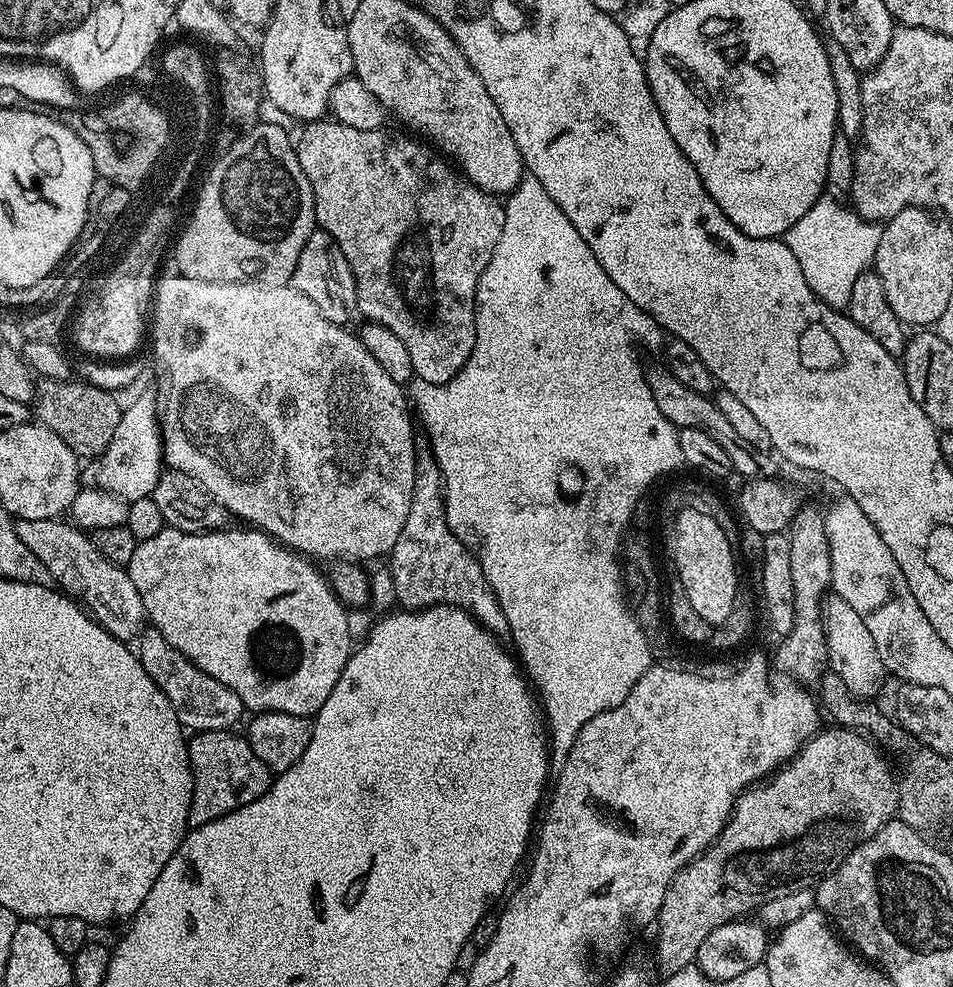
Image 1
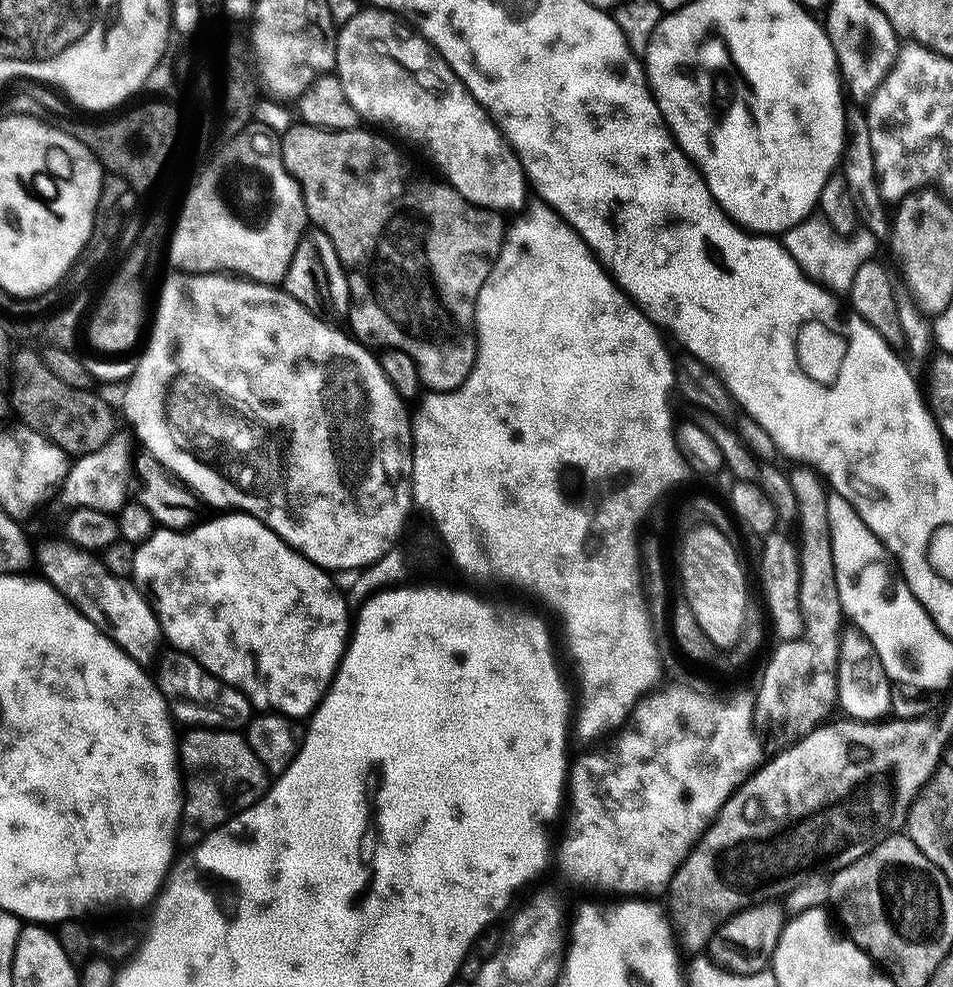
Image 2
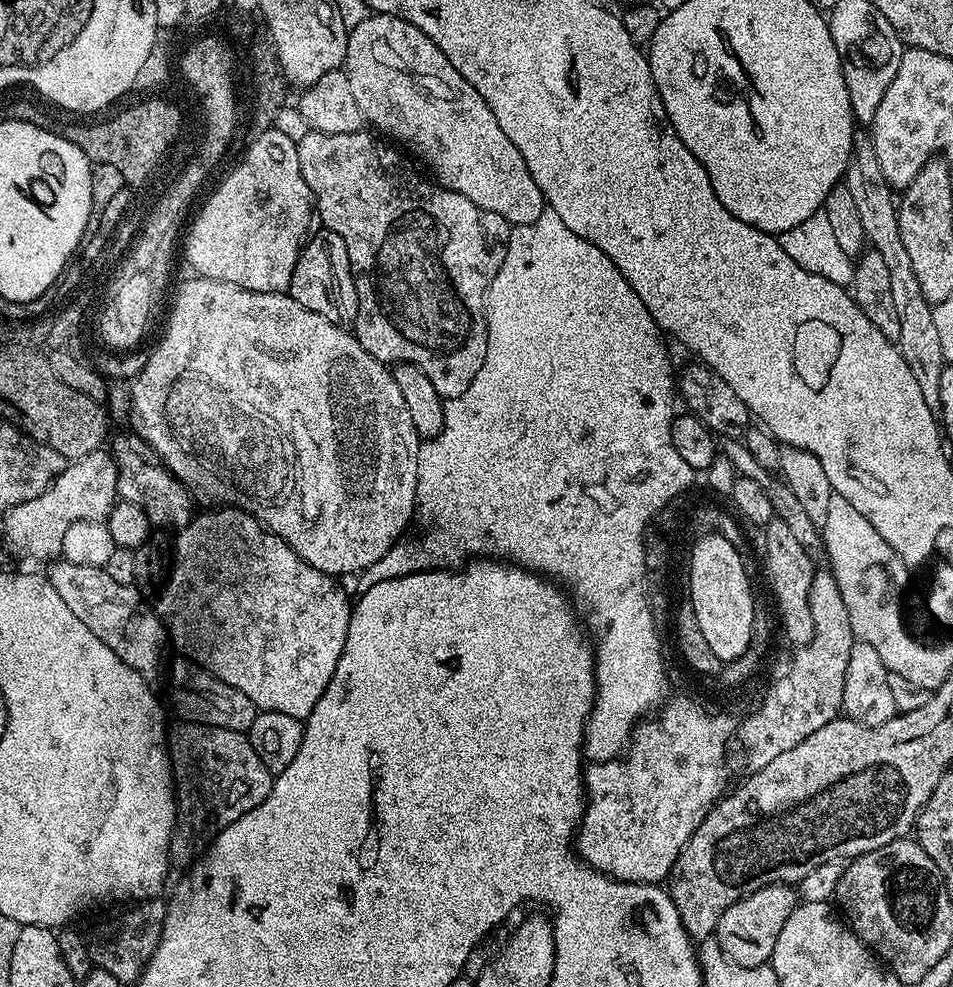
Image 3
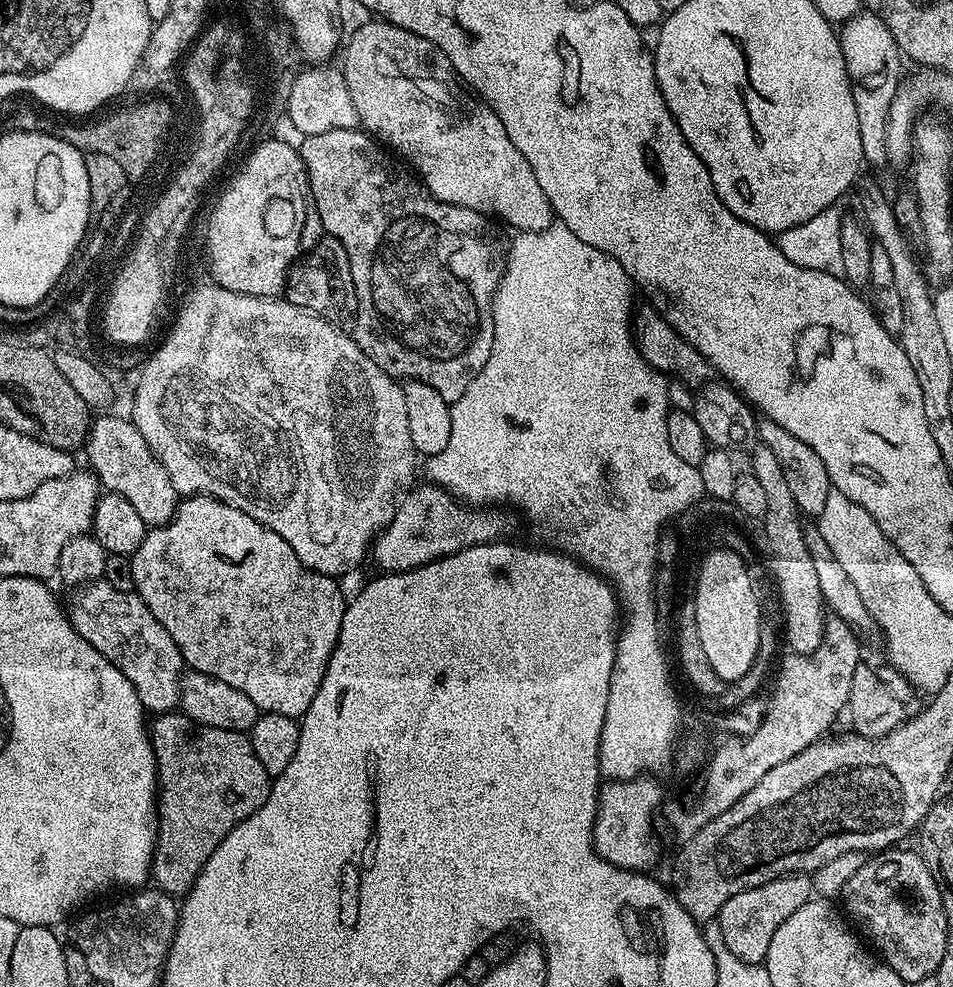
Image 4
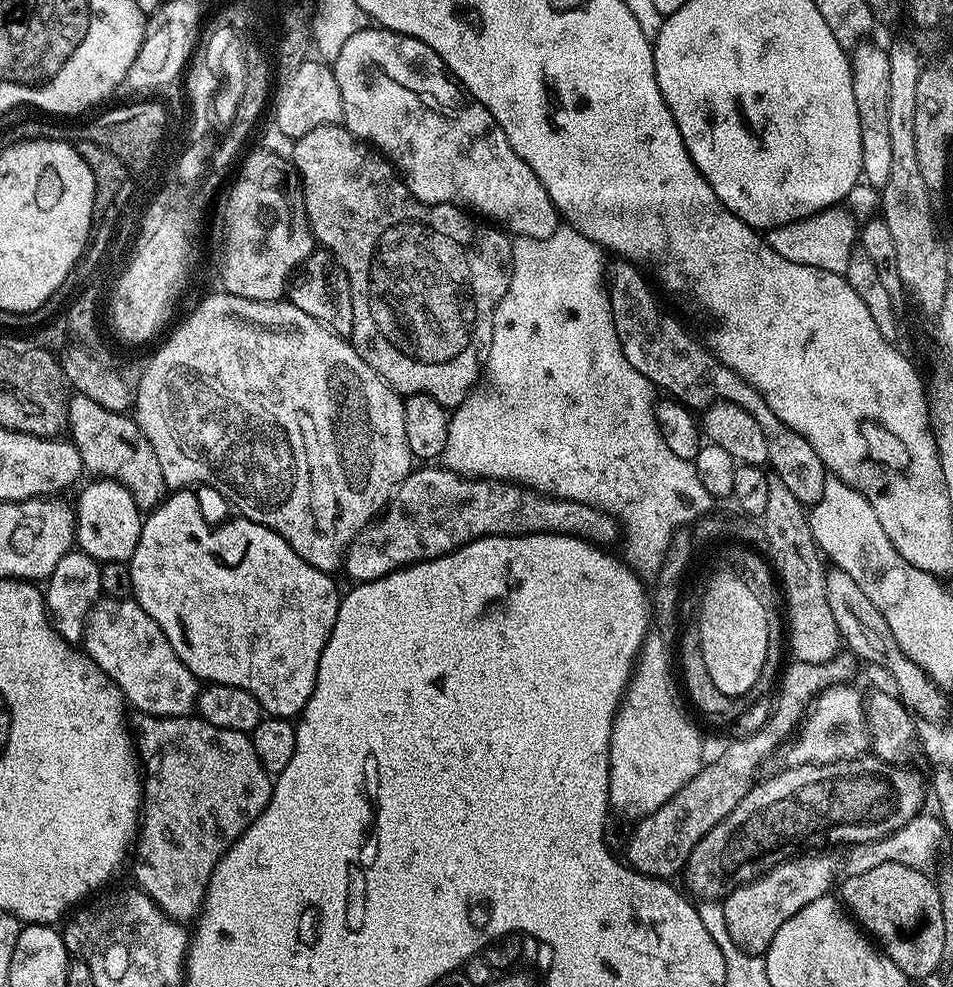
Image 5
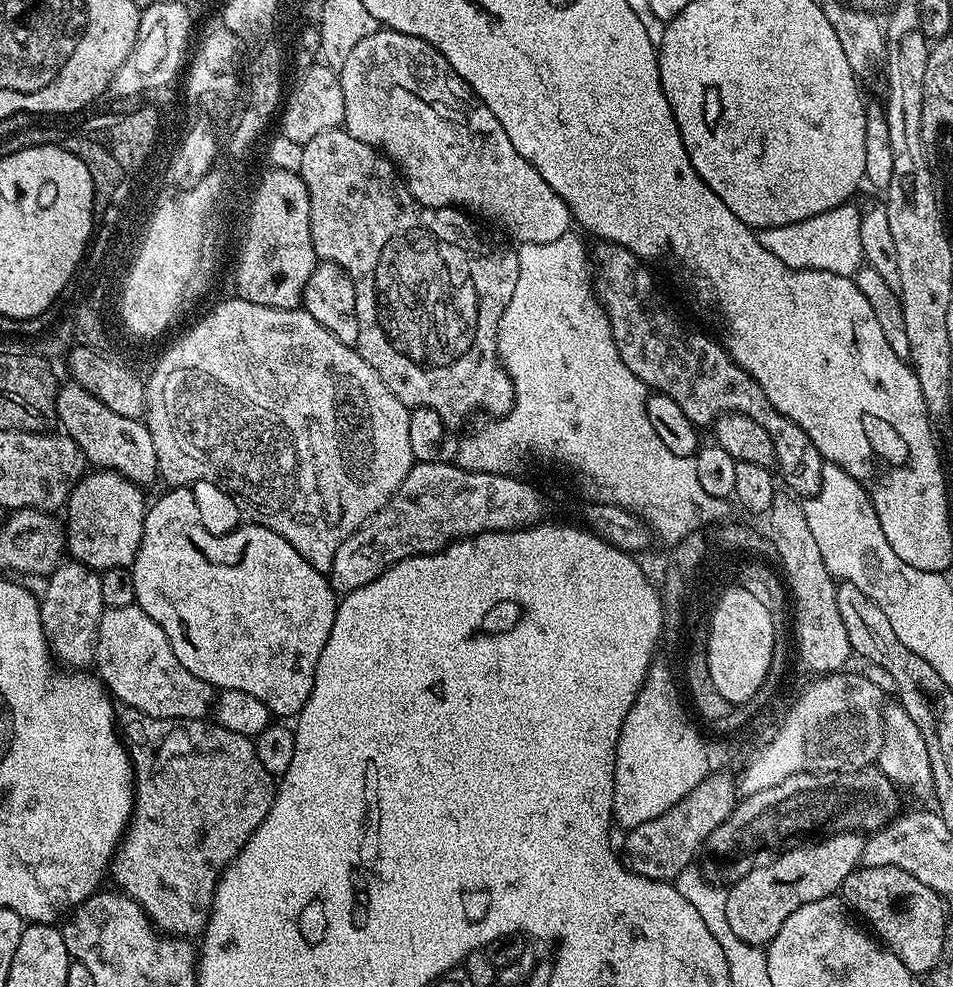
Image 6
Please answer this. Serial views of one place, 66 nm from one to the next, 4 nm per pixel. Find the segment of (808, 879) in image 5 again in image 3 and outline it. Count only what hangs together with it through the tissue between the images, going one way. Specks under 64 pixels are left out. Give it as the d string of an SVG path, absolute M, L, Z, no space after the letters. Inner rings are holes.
M787 882L759 888L744 900L737 900L726 914L722 914L714 933L724 957L743 968L757 968L769 963L774 954L774 942L778 942L778 934L782 934L782 926L786 926L786 918L790 918L797 903L797 889Z

